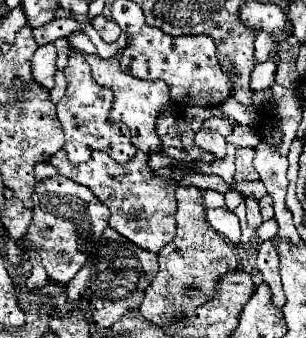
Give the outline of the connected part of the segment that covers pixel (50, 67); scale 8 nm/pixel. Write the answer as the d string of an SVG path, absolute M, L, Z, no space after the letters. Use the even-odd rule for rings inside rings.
M46 43L38 47L32 57L32 77L46 89L54 87L54 73L56 73L56 47L54 43Z

